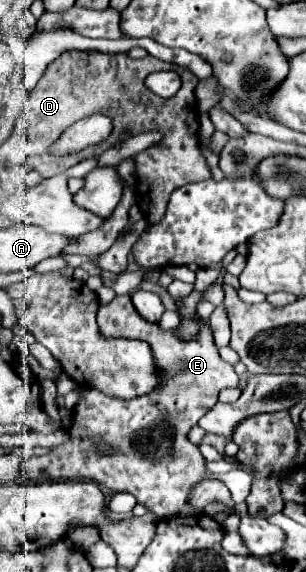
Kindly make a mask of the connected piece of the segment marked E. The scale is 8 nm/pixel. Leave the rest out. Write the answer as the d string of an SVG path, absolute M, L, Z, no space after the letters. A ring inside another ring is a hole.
M129 295L115 297L111 303L101 305L97 313L97 323L103 333L109 333L109 329L127 329L127 335L131 339L141 339L147 341L155 359L155 369L159 373L159 385L141 397L135 399L113 399L109 395L103 395L101 391L83 391L83 397L73 409L73 423L67 427L69 441L53 447L51 453L43 457L33 457L31 463L23 463L23 473L29 479L39 479L39 477L51 477L51 479L91 479L95 483L105 485L111 491L117 493L131 493L137 503L147 505L151 513L157 517L175 517L175 515L197 515L203 511L195 511L193 507L187 505L189 499L189 487L197 481L203 479L205 465L199 449L189 443L187 431L197 425L197 421L217 403L217 393L225 387L237 387L237 373L229 363L225 363L217 355L213 331L207 321L199 321L199 331L191 339L183 339L177 329L163 331L159 323L151 323L143 319L137 309L131 303ZM93 437L101 437L103 449L93 445Z

